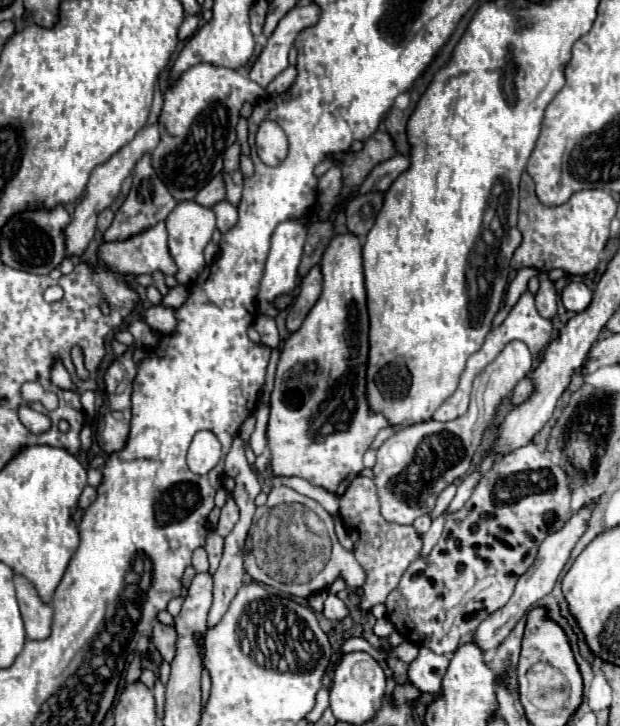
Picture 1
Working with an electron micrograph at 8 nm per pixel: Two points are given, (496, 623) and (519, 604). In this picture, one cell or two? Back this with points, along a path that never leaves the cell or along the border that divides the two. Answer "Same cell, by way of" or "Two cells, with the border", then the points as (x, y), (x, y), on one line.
Same cell, by way of (505, 613)

